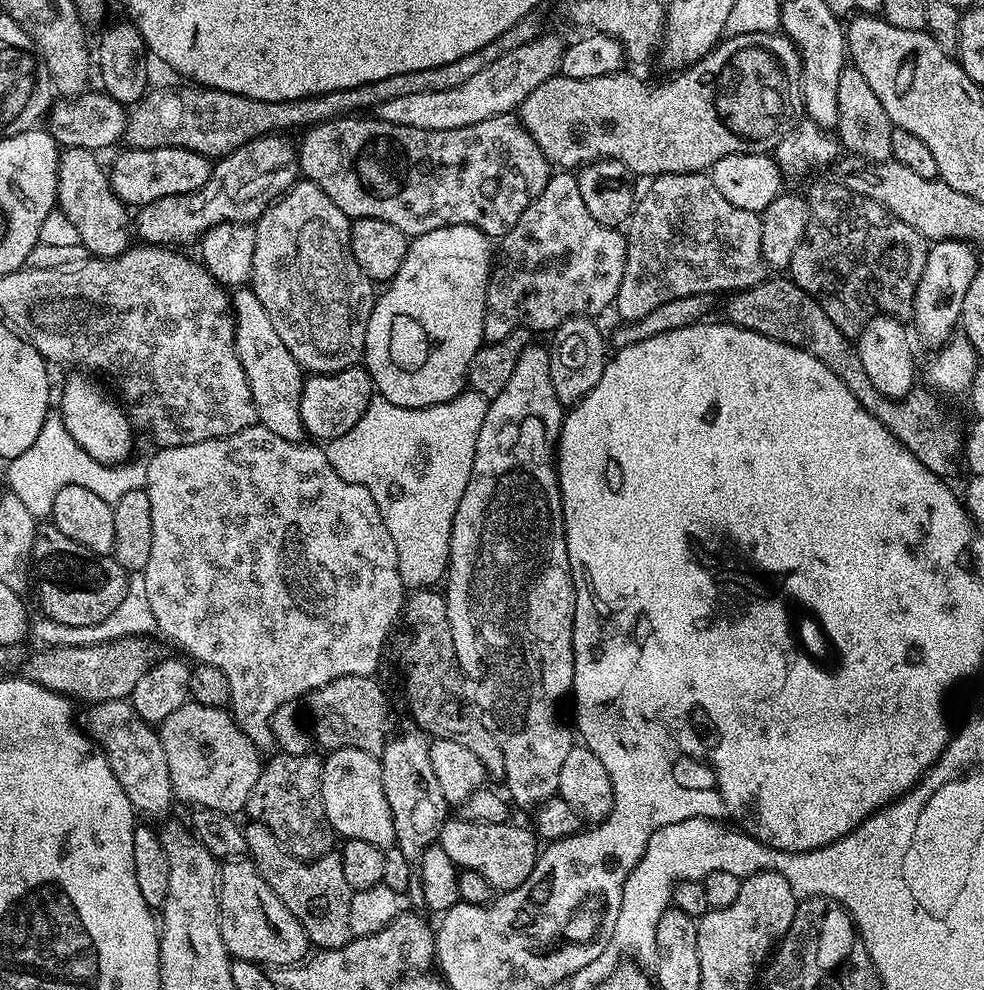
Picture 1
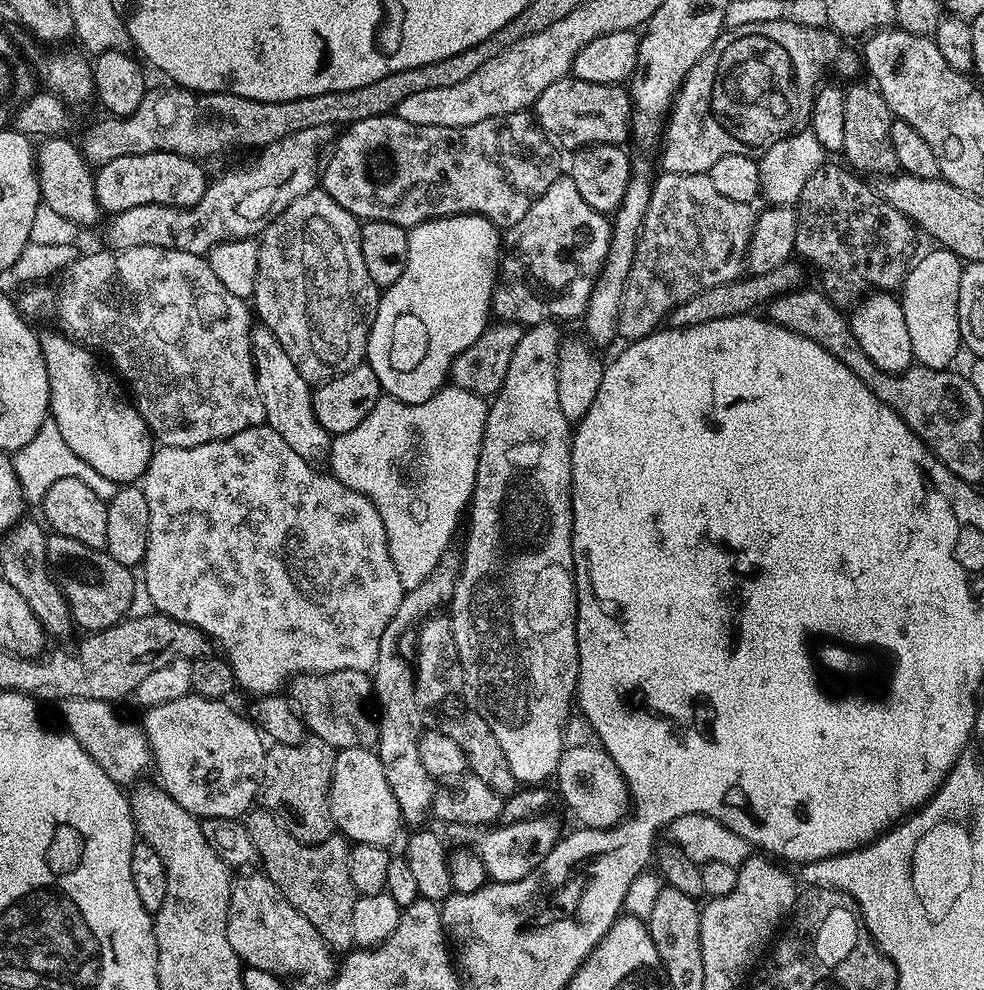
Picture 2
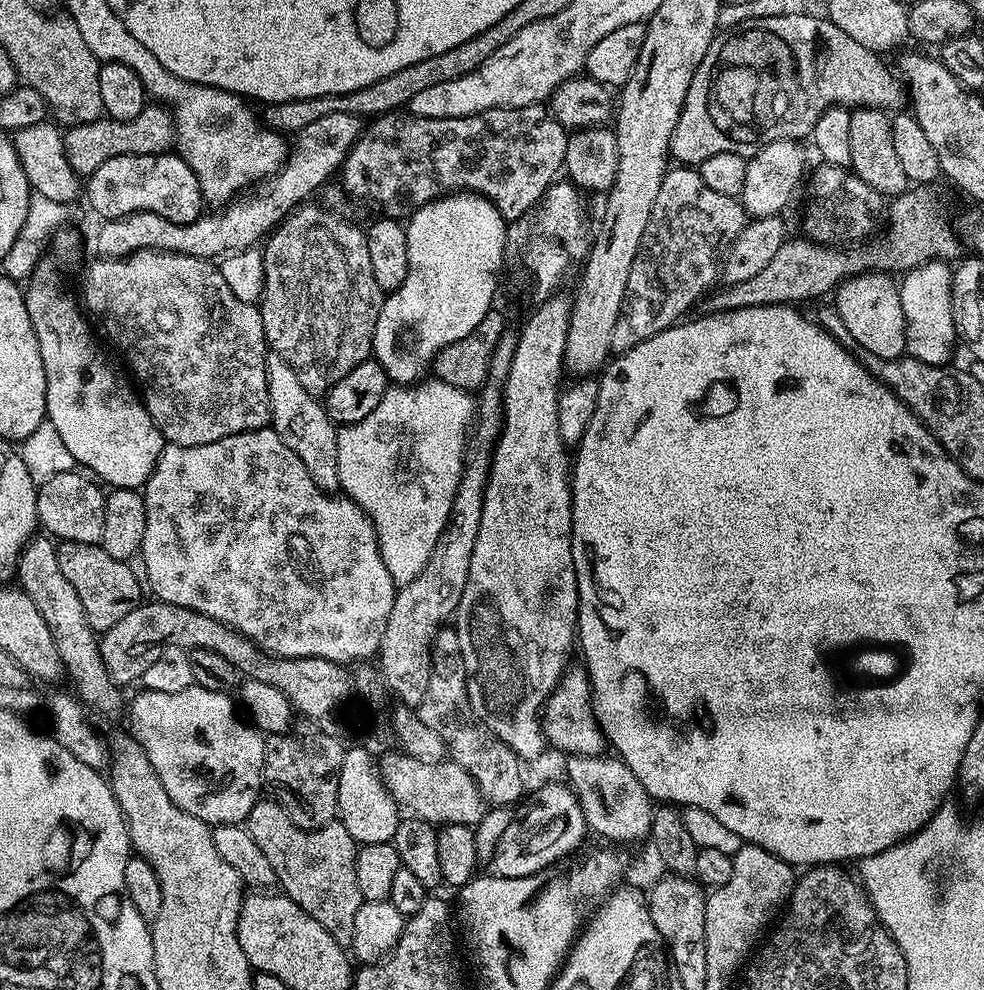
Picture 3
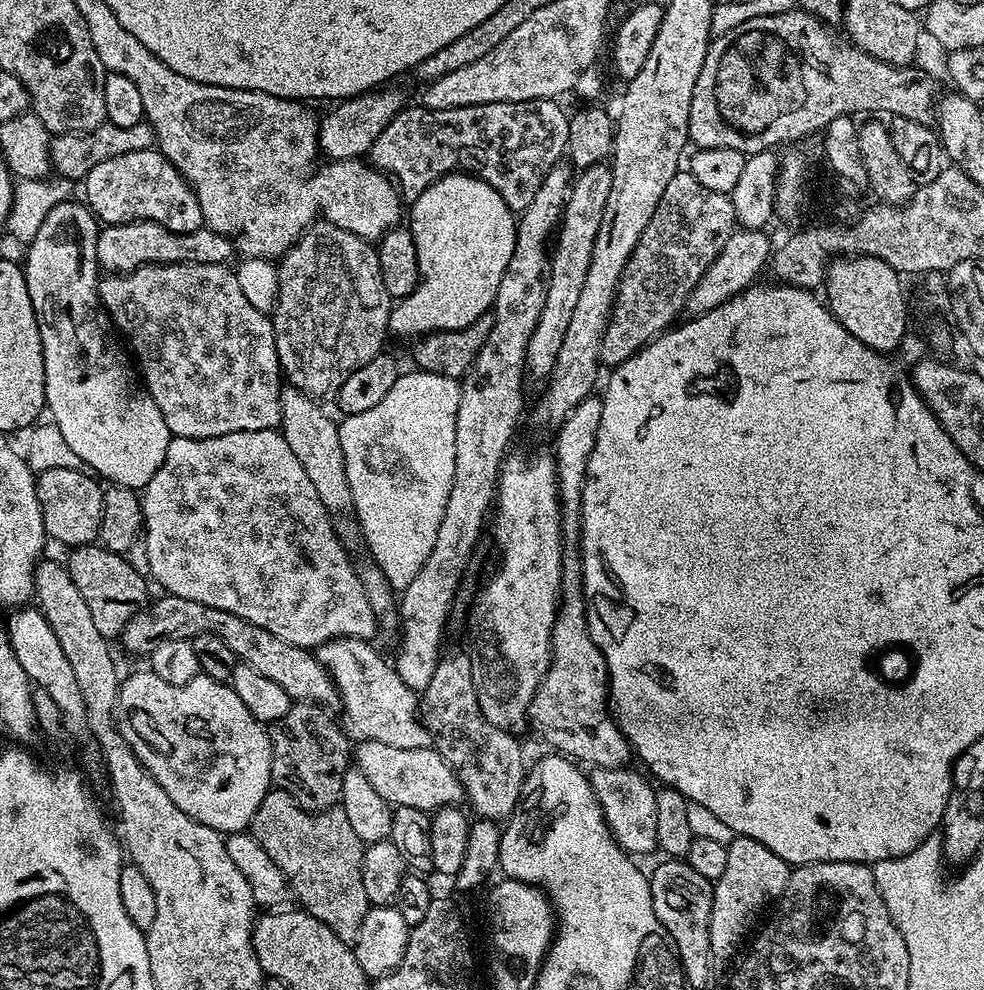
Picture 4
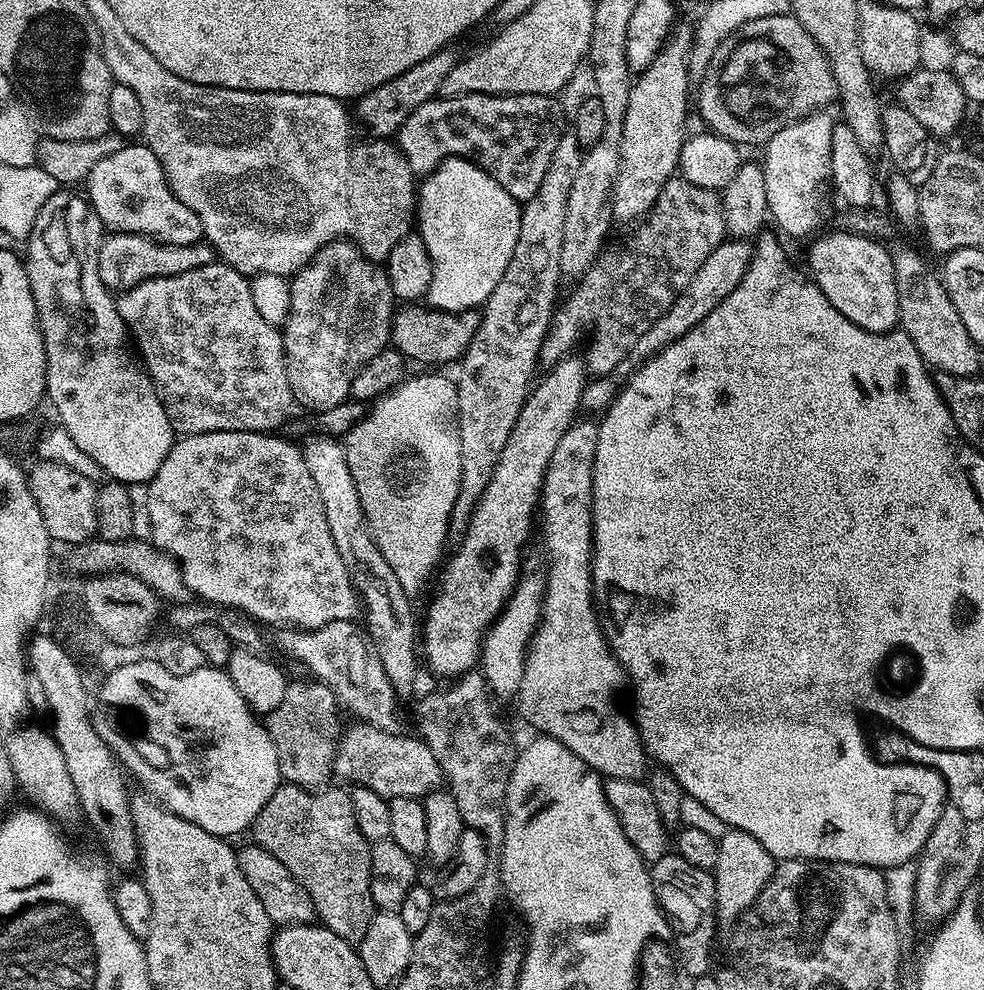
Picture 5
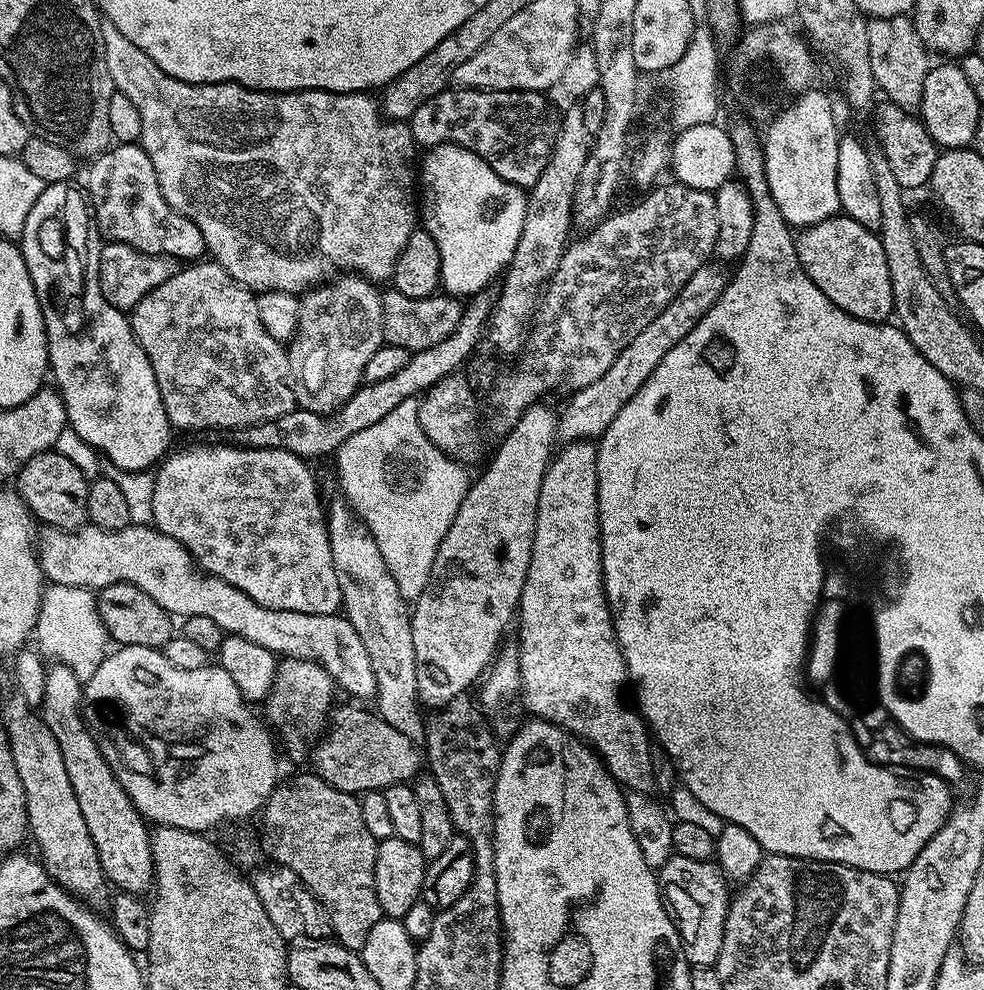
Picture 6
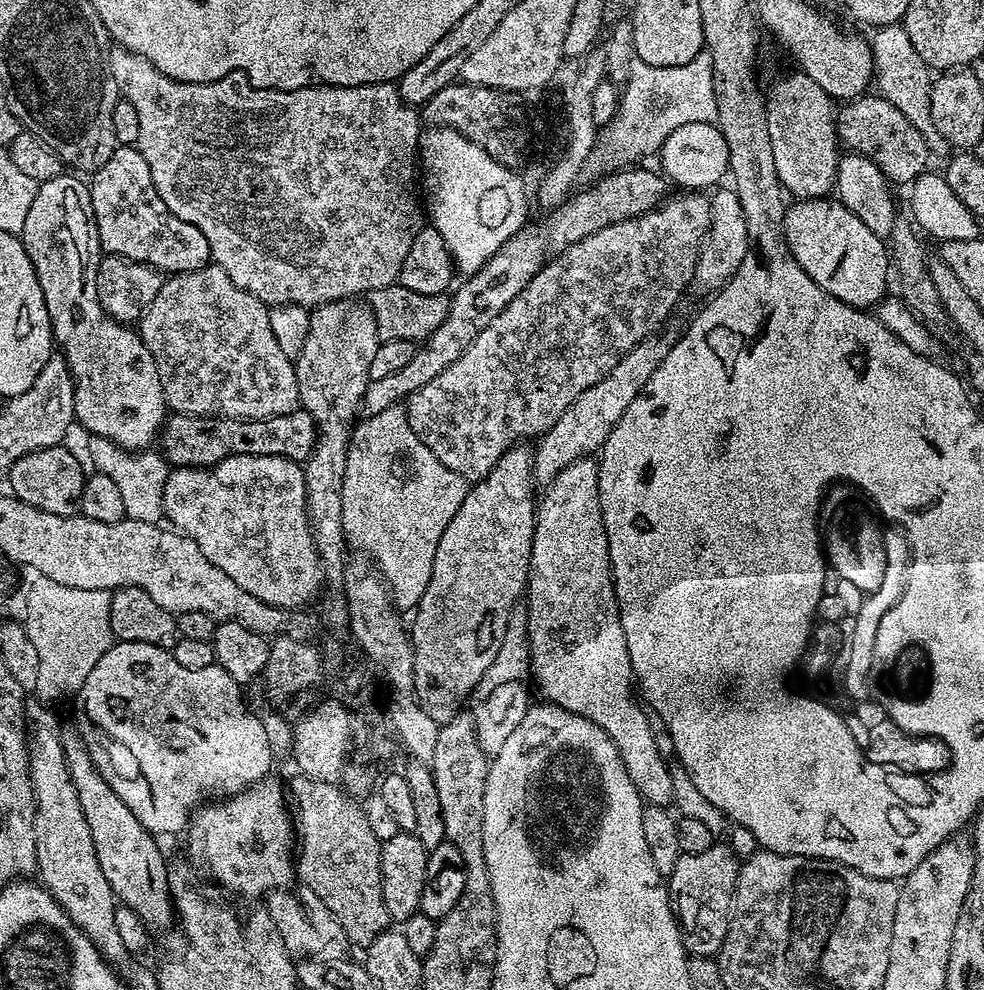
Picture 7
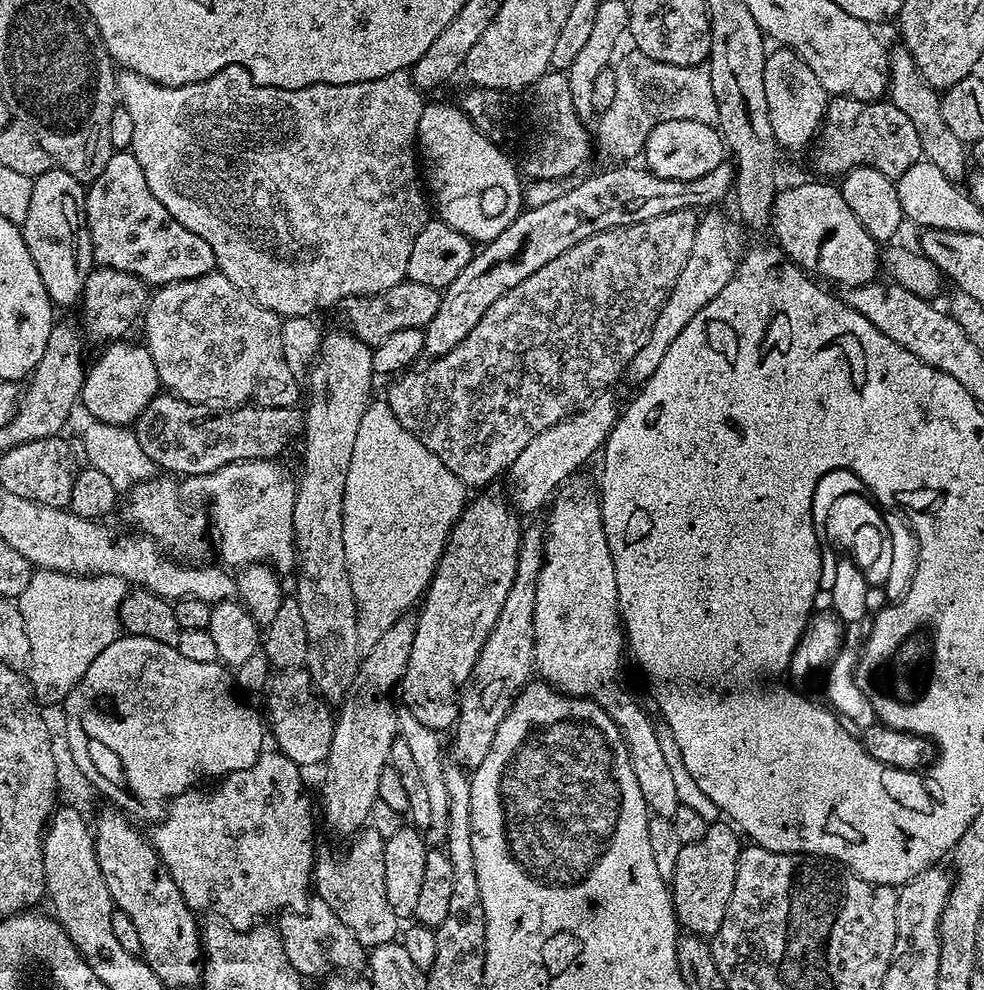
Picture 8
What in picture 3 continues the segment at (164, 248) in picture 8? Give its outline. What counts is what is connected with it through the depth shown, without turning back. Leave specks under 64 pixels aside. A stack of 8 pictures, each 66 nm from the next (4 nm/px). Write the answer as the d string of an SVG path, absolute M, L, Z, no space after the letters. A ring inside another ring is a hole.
M171 151L158 154L142 154L141 156L119 156L110 158L110 162L102 162L98 170L86 180L86 200L94 211L104 220L113 220L129 216L135 212L153 212L170 222L189 224L194 222L205 211L204 195L200 193L198 178L194 176L194 170L186 166L186 162Z

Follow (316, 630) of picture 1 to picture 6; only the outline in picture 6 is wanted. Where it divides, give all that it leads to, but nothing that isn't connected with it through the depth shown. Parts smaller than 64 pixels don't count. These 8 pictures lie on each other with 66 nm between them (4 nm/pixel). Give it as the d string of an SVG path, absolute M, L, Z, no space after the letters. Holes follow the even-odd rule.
M196 444L193 448L184 448L181 452L173 451L165 455L155 469L156 481L152 484L152 520L151 523L162 534L174 538L188 551L197 568L201 572L222 578L242 594L246 594L258 602L258 606L266 606L274 610L294 610L302 614L337 615L341 611L342 590L338 586L338 574L334 570L334 562L330 554L330 538L326 523L326 508L320 504L320 492L316 489L316 480L312 477L309 465L302 458L277 448L242 448L232 444Z

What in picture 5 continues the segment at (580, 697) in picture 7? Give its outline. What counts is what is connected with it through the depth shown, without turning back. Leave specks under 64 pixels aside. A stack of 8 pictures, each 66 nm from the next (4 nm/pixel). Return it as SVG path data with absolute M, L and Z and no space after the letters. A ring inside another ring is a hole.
M577 419L575 424L570 425L565 430L561 440L558 441L557 448L554 449L554 454L550 458L550 466L544 475L544 487L538 505L539 515L544 515L544 556L548 559L548 568L546 567L544 577L544 601L540 611L540 625L536 627L536 633L532 635L532 641L528 643L528 656L524 660L522 682L520 688L516 691L514 703L516 703L517 710L524 715L525 722L530 727L537 728L535 730L537 733L552 736L558 742L562 742L562 746L566 746L566 750L574 750L574 754L578 754L578 758L582 758L582 762L589 764L595 772L600 773L601 777L609 780L632 779L643 781L645 779L644 771L647 770L648 764L650 765L650 757L644 748L644 743L640 737L640 729L636 727L633 717L631 715L623 716L616 709L616 700L612 697L612 691L620 684L622 669L620 661L612 653L612 647L608 645L608 639L604 637L602 620L598 615L598 605L592 595L592 471L594 470L594 454L598 450L598 424L595 419L592 420Z

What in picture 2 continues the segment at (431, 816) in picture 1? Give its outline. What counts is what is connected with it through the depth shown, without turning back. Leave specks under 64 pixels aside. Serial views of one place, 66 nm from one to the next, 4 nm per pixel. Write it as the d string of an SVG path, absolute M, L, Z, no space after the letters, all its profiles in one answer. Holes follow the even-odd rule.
M459 551L444 552L442 558L438 558L438 566L430 570L430 578L405 591L402 606L394 610L394 618L390 618L386 630L382 630L382 642L378 642L378 662L374 662L370 670L374 700L375 703L380 703L380 738L374 751L380 756L382 766L386 770L386 782L390 782L394 798L398 798L400 819L405 825L423 825L420 823L423 822L424 815L431 813L432 800L438 791L437 781L432 779L426 766L422 766L420 753L422 721L420 707L416 701L416 643L425 620L451 605L460 577L460 557Z

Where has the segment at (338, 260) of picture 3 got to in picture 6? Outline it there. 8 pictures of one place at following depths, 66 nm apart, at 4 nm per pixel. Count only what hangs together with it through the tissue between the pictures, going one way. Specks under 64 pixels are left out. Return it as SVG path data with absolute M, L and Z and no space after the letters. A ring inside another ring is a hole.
M340 274L315 288L309 288L299 297L298 326L286 348L288 377L292 379L294 398L299 407L316 412L319 416L326 416L339 410L360 389L366 362L370 362L374 350L384 344L382 292L376 288L379 287L363 276Z

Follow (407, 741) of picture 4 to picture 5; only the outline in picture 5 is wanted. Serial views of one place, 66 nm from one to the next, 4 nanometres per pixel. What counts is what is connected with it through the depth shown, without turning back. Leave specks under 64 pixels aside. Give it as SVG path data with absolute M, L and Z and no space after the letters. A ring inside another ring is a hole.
M335 620L317 628L285 627L276 636L276 644L288 656L301 660L311 675L336 695L337 705L357 721L372 727L395 729L396 687L386 678L376 647L367 631L351 620Z

